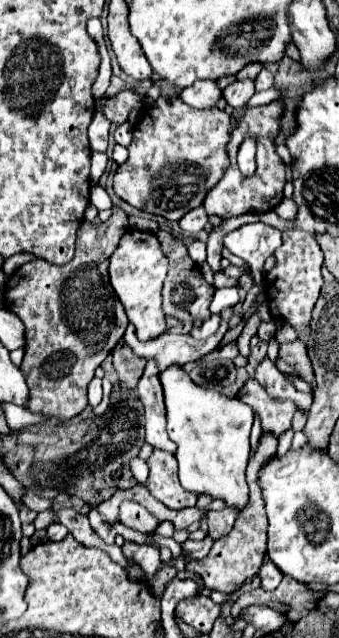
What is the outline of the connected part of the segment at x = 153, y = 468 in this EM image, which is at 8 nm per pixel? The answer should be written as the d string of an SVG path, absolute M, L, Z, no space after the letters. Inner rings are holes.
M154 449L152 457L148 459L148 467L150 477L146 481L146 489L158 501L162 501L170 509L186 509L196 505L198 495L186 491L178 481L178 463L174 455Z

